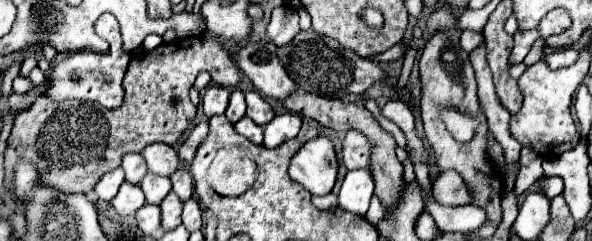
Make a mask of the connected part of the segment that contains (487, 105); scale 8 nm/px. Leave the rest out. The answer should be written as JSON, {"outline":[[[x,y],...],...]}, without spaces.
{"outline":[[[481,44],[477,50],[473,50],[469,54],[471,64],[475,68],[475,78],[477,78],[477,96],[479,96],[479,104],[487,116],[489,122],[489,130],[493,132],[495,140],[503,146],[505,150],[505,158],[510,165],[517,162],[520,157],[522,146],[519,146],[511,134],[509,134],[509,110],[505,106],[501,106],[497,94],[495,94],[495,86],[493,86],[493,78],[491,78],[491,70],[489,64],[485,60],[485,46]]]}

